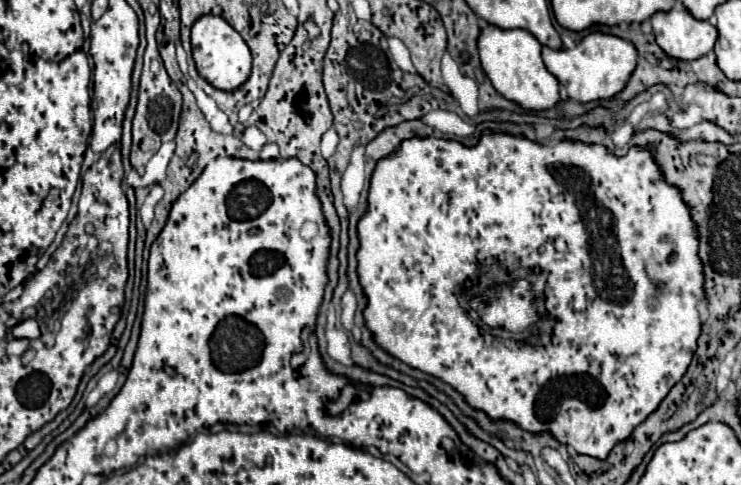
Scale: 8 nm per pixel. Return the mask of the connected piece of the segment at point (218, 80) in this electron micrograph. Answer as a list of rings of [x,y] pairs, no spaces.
[[[205,14],[191,28],[191,46],[197,72],[219,90],[233,90],[247,80],[251,72],[251,52],[241,34],[221,16]]]

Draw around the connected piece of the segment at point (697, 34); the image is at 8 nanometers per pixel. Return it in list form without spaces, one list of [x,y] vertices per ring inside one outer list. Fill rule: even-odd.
[[[671,8],[669,12],[655,12],[651,16],[653,24],[653,34],[657,44],[665,50],[665,54],[671,54],[673,58],[683,58],[683,60],[695,60],[701,58],[703,54],[711,52],[717,40],[717,28],[709,20],[697,20],[689,10],[681,8]]]

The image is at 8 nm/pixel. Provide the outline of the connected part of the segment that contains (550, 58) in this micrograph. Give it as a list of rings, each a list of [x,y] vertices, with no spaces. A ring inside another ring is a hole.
[[[599,30],[587,34],[571,50],[569,48],[553,50],[549,46],[543,46],[541,54],[547,70],[551,70],[551,74],[565,86],[567,94],[577,102],[611,98],[617,92],[621,92],[623,86],[627,84],[627,78],[631,76],[631,70],[635,70],[635,58],[637,58],[637,50],[629,40]]]

